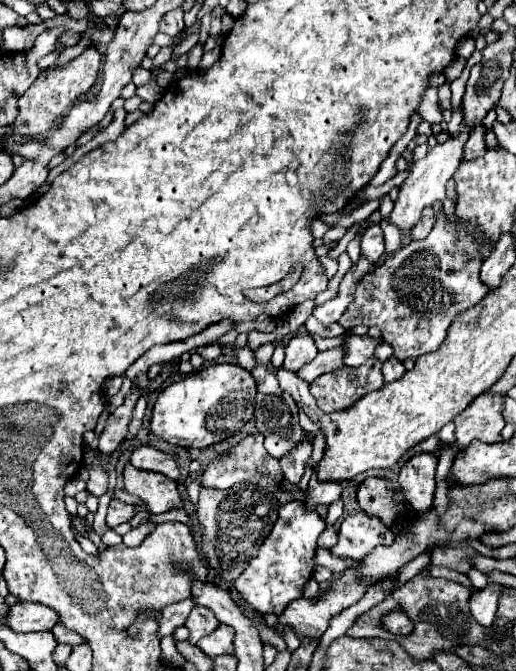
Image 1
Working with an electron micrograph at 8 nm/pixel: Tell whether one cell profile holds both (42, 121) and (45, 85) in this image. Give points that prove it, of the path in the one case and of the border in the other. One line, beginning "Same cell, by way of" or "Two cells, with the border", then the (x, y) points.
Same cell, by way of (45, 103)

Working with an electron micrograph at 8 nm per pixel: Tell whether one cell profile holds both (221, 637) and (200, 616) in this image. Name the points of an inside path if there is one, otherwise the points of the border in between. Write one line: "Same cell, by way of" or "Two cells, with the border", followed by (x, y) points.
Two cells, with the border (197, 646), (197, 643), (203, 637), (215, 631), (220, 624)

